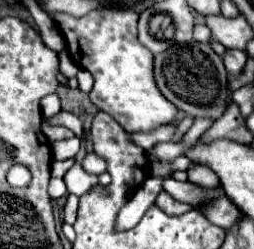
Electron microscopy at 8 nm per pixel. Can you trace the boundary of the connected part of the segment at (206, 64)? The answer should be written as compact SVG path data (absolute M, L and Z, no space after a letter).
M191 41L191 43L171 45L171 49L155 55L153 75L161 95L167 101L171 101L179 111L183 111L193 119L207 117L211 121L217 121L219 117L223 117L231 101L227 89L229 73L225 71L223 59L211 49L209 43Z

